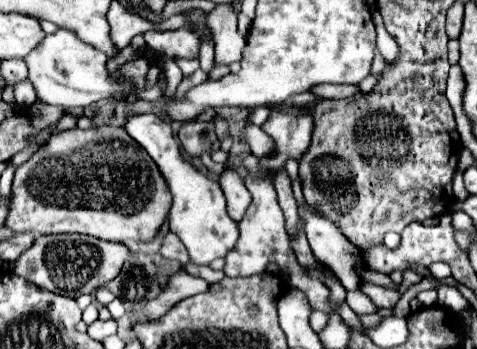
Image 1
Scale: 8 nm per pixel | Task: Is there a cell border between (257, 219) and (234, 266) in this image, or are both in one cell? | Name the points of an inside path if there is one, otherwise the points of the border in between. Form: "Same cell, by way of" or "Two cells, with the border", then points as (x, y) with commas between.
Same cell, by way of (252, 261)

